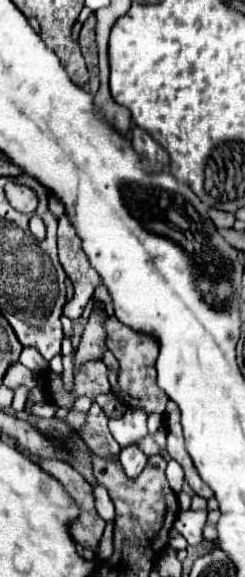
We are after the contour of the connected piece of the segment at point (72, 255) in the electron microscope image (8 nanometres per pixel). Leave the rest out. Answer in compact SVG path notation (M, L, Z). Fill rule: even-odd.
M68 214L58 220L58 254L66 276L74 284L74 296L64 306L64 314L70 320L78 320L86 304L92 300L96 286L102 284L102 278L94 272L94 268L90 268L88 256L82 250L82 238L74 232Z

